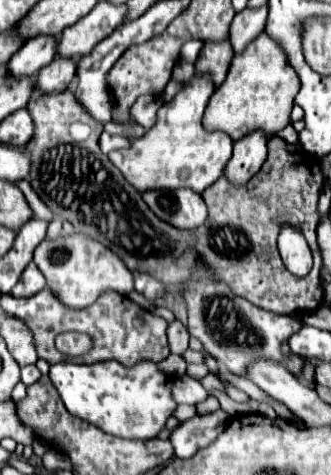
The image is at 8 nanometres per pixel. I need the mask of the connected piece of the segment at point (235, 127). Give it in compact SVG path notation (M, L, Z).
M260 33L260 37L254 39L242 55L232 59L226 81L216 87L208 101L202 125L206 131L226 131L232 141L238 141L252 131L278 133L290 123L290 111L298 91L300 79L286 63L286 53L278 43L274 43L274 39Z

